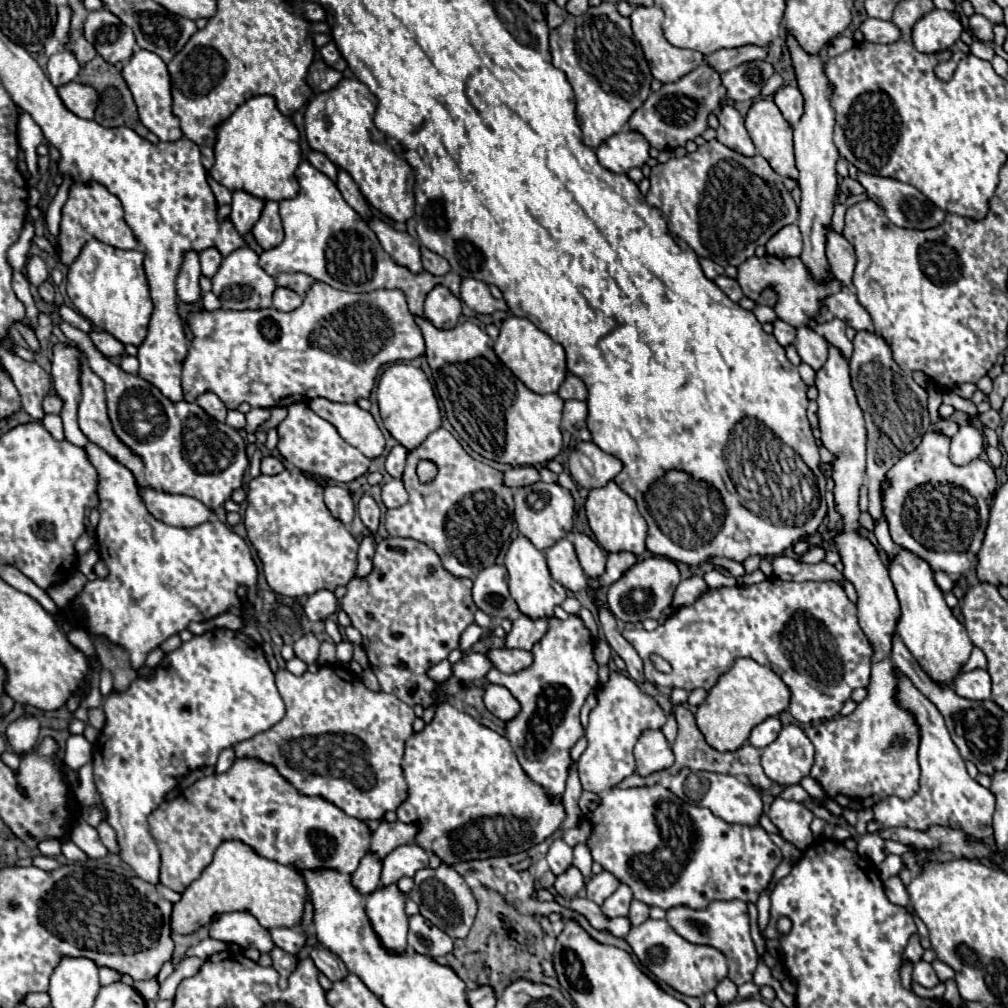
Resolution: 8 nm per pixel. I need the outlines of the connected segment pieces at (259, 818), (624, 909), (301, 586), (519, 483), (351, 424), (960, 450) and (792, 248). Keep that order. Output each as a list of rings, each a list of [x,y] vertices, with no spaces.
[[[251,757],[235,759],[225,773],[207,775],[183,789],[173,801],[161,803],[149,815],[149,825],[161,853],[159,881],[173,891],[185,891],[203,873],[221,841],[243,841],[257,855],[295,869],[337,869],[341,873],[353,873],[371,843],[371,829],[365,821],[345,815],[323,797],[299,793],[271,763]]]
[[[619,885],[619,889],[601,905],[607,917],[625,917],[629,913],[629,905],[633,901],[633,893],[627,885]]]
[[[299,469],[251,479],[243,523],[263,563],[267,585],[279,595],[297,599],[319,589],[335,591],[335,587],[347,585],[355,577],[359,543],[327,509],[323,487]]]
[[[515,467],[515,469],[505,471],[505,485],[509,485],[511,489],[533,485],[539,479],[541,477],[539,477],[539,471],[535,467]]]
[[[315,397],[307,405],[319,417],[323,417],[331,425],[335,425],[339,435],[349,445],[357,447],[365,457],[373,459],[383,453],[385,439],[383,439],[383,433],[379,431],[377,423],[369,411],[361,409],[359,405],[335,403],[325,397]]]
[[[963,423],[959,425],[957,435],[951,439],[951,461],[953,465],[967,465],[973,459],[979,457],[979,453],[985,449],[983,443],[983,433],[971,425],[971,423]]]
[[[785,225],[781,227],[765,245],[769,255],[775,257],[799,257],[803,251],[803,241],[801,241],[801,231],[799,227],[793,225]]]

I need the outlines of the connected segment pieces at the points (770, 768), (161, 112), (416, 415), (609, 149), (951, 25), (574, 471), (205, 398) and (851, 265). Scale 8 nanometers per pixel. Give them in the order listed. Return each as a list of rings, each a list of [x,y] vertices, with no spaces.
[[[785,725],[779,737],[761,749],[765,775],[779,785],[797,785],[813,767],[813,743],[797,725]]]
[[[137,49],[135,55],[123,65],[123,77],[133,93],[133,99],[139,109],[139,117],[143,125],[159,137],[159,141],[177,141],[183,133],[179,127],[179,119],[173,113],[173,99],[171,99],[171,77],[167,65],[161,57],[151,51]]]
[[[395,363],[387,367],[377,385],[377,403],[381,409],[383,425],[407,451],[421,445],[429,433],[441,427],[441,411],[433,385],[419,367],[405,363]]]
[[[619,131],[605,139],[597,149],[599,163],[613,173],[627,173],[649,159],[649,143],[637,131]]]
[[[933,9],[923,15],[913,27],[913,43],[921,53],[937,53],[949,49],[961,35],[961,23],[951,11]]]
[[[577,443],[575,451],[569,455],[569,471],[571,477],[585,489],[595,489],[607,485],[619,471],[621,461],[605,451],[601,451],[595,443]]]
[[[203,393],[197,397],[197,405],[201,405],[201,409],[205,409],[213,419],[217,421],[225,421],[225,415],[227,415],[227,407],[223,405],[223,401],[213,395],[213,393]]]
[[[827,231],[827,247],[825,247],[831,273],[849,287],[853,281],[853,269],[855,269],[855,251],[851,243],[837,231]]]

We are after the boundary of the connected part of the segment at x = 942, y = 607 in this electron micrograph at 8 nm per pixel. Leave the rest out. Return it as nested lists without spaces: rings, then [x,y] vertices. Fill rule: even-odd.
[[[901,549],[895,561],[891,561],[889,565],[889,575],[901,607],[901,615],[895,627],[897,635],[917,659],[919,667],[935,683],[951,685],[951,681],[961,675],[961,667],[965,665],[973,649],[965,627],[955,619],[955,615],[947,607],[941,589],[933,581],[933,571],[929,569],[929,565],[925,565],[925,561],[917,561],[913,553],[905,553],[905,549]]]

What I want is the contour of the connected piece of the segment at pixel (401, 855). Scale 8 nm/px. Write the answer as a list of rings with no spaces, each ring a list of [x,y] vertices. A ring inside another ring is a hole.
[[[417,843],[401,845],[383,859],[381,885],[397,883],[405,875],[413,877],[419,869],[425,869],[427,865],[429,865],[429,855],[421,845]]]

